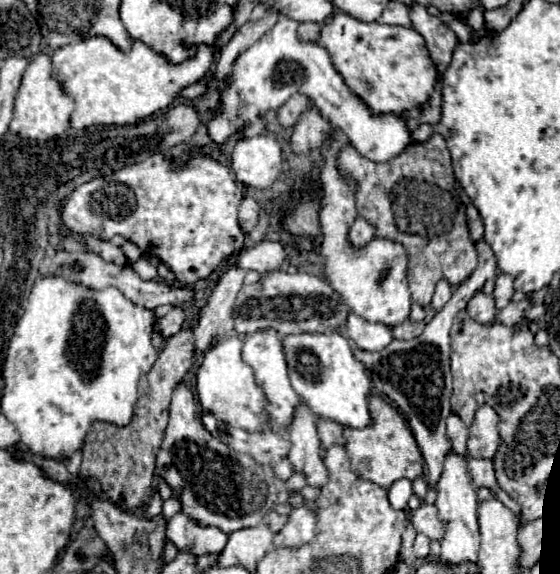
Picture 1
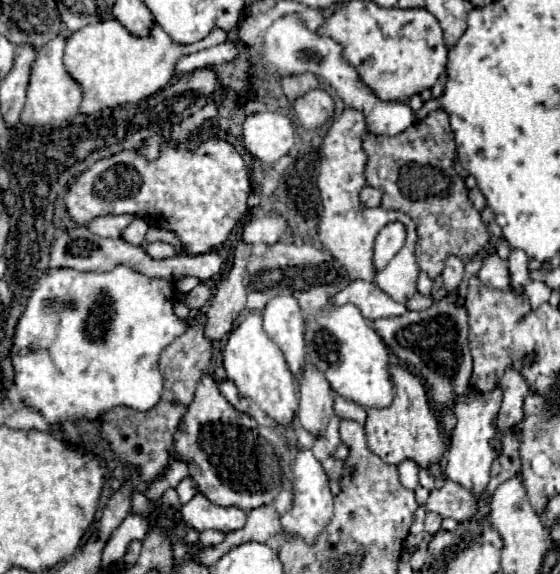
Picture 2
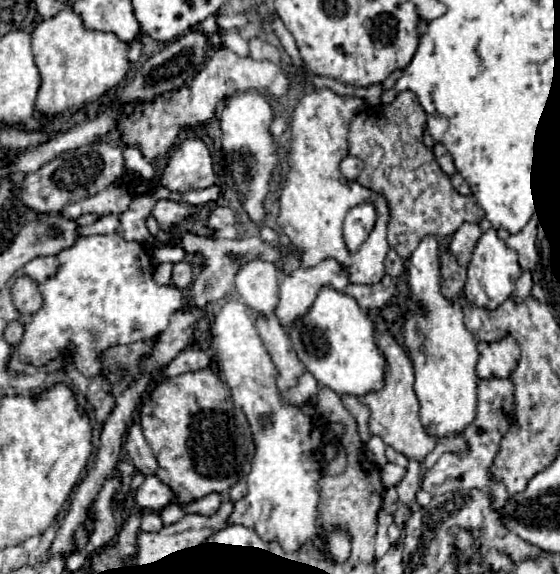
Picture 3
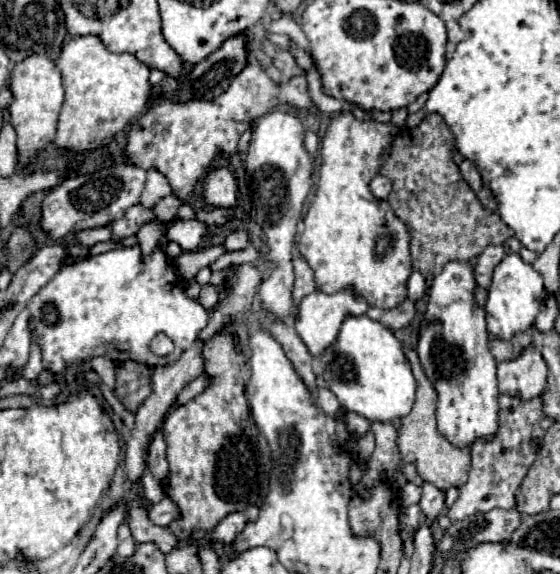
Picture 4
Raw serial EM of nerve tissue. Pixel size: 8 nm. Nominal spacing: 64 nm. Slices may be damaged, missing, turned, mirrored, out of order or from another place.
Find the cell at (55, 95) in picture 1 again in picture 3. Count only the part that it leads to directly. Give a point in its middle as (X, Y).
(14, 79)

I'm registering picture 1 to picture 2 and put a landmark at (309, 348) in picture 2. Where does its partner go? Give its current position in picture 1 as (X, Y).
(293, 375)

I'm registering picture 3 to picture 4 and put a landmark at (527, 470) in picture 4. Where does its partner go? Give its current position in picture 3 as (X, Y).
(504, 447)

